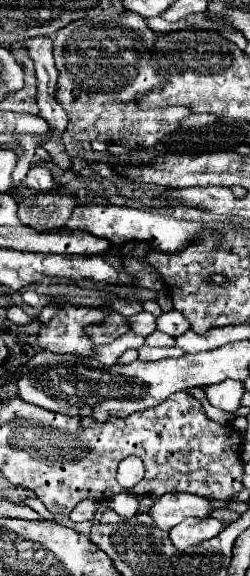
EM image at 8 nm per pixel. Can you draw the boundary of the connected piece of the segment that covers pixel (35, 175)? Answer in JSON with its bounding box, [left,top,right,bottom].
[27,167,57,193]

